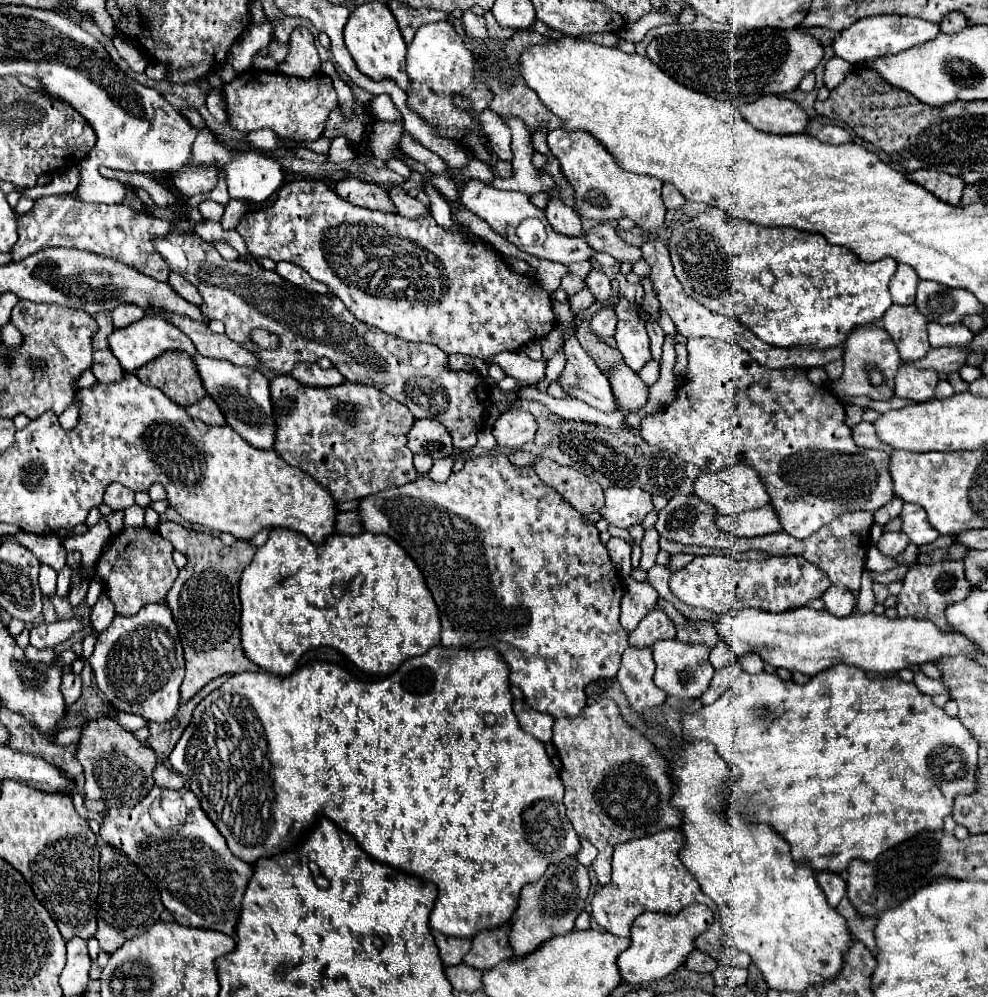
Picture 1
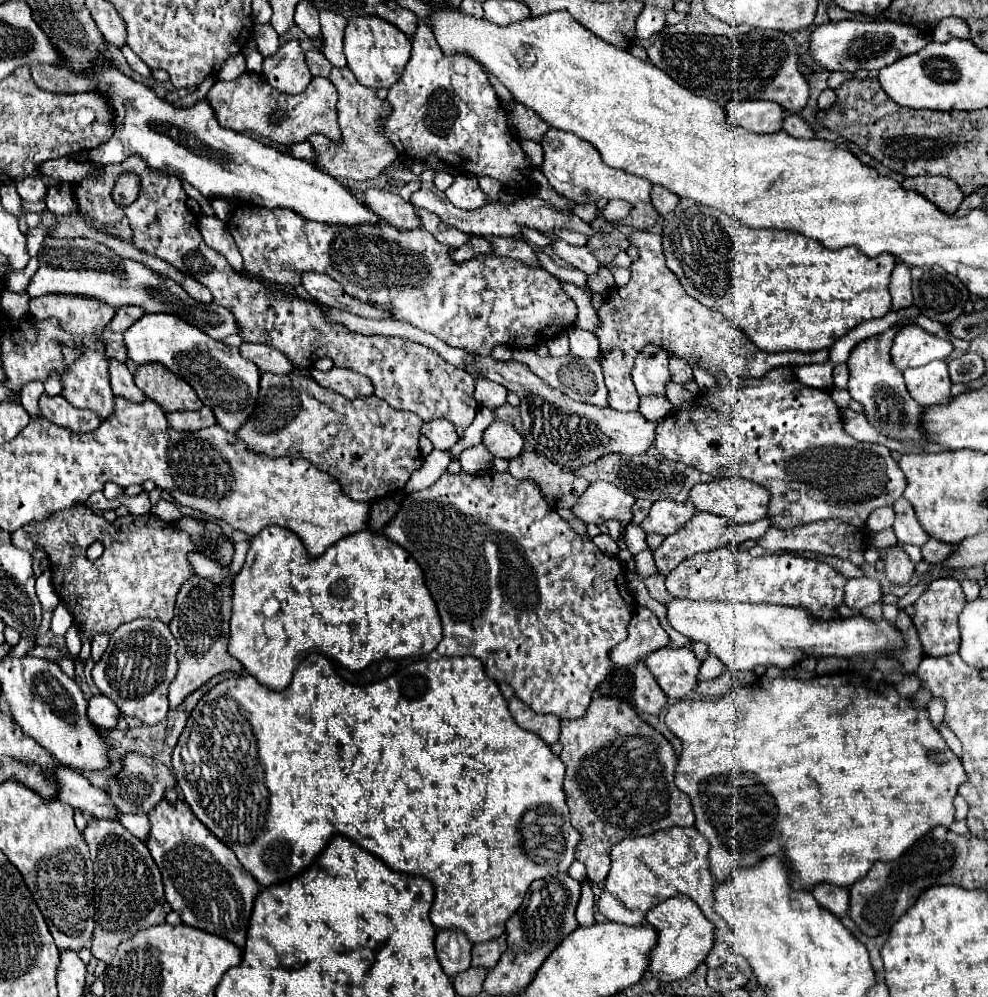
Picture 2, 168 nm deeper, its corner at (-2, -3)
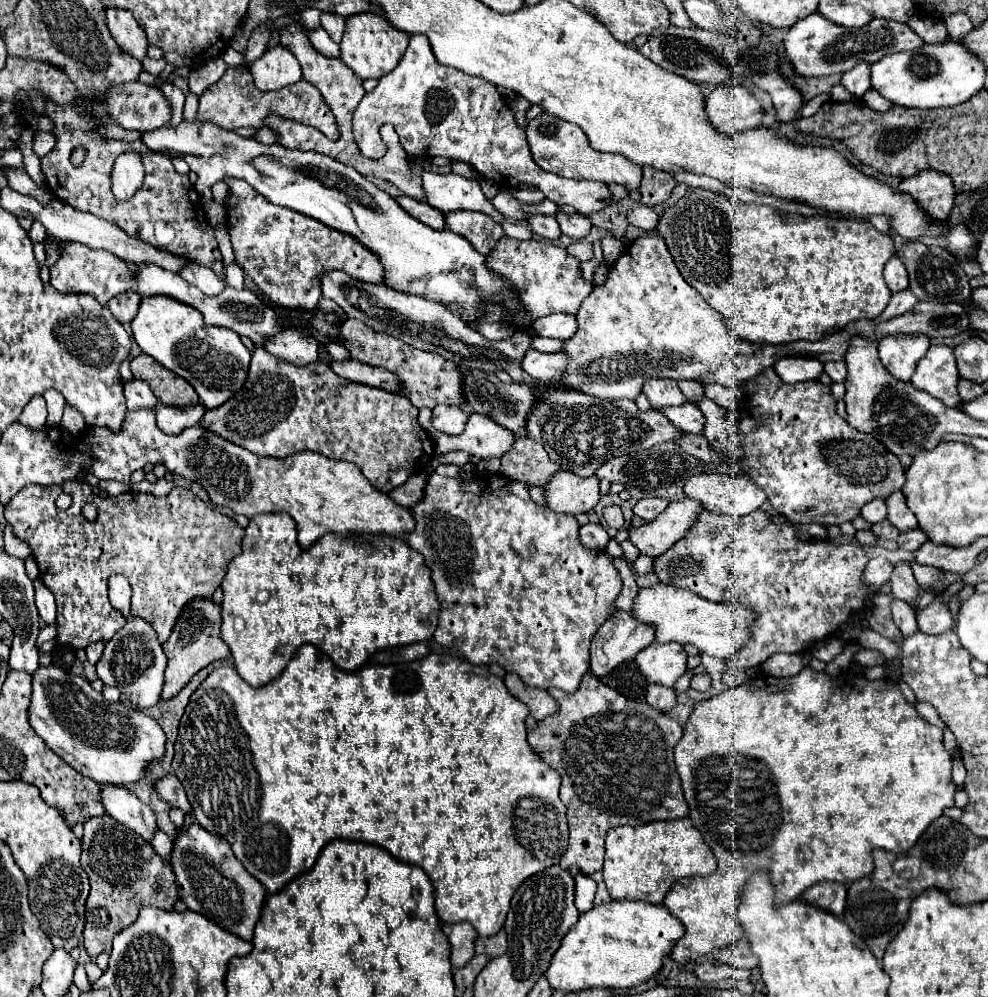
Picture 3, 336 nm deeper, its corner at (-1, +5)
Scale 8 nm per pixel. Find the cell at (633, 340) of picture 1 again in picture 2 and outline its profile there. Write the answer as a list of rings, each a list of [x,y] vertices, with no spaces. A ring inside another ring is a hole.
[[[646,345],[632,367],[634,385],[638,395],[664,395],[666,381],[670,381],[668,353],[656,345]]]

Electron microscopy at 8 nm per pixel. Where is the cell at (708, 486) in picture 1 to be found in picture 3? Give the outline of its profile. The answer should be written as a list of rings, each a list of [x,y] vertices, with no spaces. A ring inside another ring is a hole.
[[[719,473],[693,475],[685,483],[683,491],[689,499],[699,501],[709,513],[731,517],[743,517],[763,507],[763,503],[767,501],[765,491],[753,481]]]

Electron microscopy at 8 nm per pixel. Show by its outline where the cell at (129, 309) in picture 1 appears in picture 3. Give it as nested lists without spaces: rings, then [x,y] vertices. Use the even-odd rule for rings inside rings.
[[[123,291],[115,297],[111,297],[107,307],[117,317],[117,321],[121,321],[125,325],[125,323],[131,323],[133,317],[137,315],[139,303],[141,303],[141,295],[137,291]]]

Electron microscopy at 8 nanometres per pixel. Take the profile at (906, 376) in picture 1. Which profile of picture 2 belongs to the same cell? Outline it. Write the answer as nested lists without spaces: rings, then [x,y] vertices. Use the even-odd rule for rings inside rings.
[[[932,361],[924,367],[906,369],[904,381],[912,399],[922,407],[940,405],[952,399],[946,361]]]

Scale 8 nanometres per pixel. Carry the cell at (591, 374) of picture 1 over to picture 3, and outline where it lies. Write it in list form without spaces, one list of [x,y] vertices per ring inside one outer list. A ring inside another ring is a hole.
[[[527,349],[521,359],[521,369],[539,381],[547,381],[549,377],[563,377],[565,353],[541,353],[535,349]]]

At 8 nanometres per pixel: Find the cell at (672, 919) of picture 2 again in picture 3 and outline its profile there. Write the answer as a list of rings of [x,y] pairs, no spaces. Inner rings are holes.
[[[805,667],[799,675],[787,677],[787,679],[773,679],[773,677],[759,677],[755,685],[739,685],[733,687],[721,695],[715,695],[707,701],[699,701],[683,729],[681,741],[675,745],[675,767],[681,777],[681,787],[685,801],[689,805],[689,819],[693,825],[701,831],[703,839],[711,847],[715,859],[717,859],[717,871],[705,879],[689,877],[677,881],[667,897],[665,897],[665,907],[685,925],[685,935],[677,941],[675,949],[671,951],[671,957],[681,963],[695,963],[701,955],[713,953],[725,945],[733,945],[745,937],[745,929],[737,917],[737,909],[741,905],[743,889],[747,885],[747,879],[757,873],[757,871],[767,871],[769,879],[775,889],[775,905],[787,905],[795,901],[805,889],[819,881],[839,881],[839,883],[853,883],[857,879],[869,877],[873,873],[873,849],[883,849],[891,851],[895,855],[905,853],[909,847],[917,843],[921,833],[937,819],[943,815],[947,807],[953,805],[953,795],[957,791],[953,779],[951,779],[951,755],[943,747],[943,731],[939,727],[929,725],[919,713],[915,711],[913,705],[909,705],[899,691],[899,687],[883,677],[877,681],[869,681],[865,677],[853,677],[853,675],[843,675],[843,677],[831,677],[825,671],[813,671],[811,667]]]

